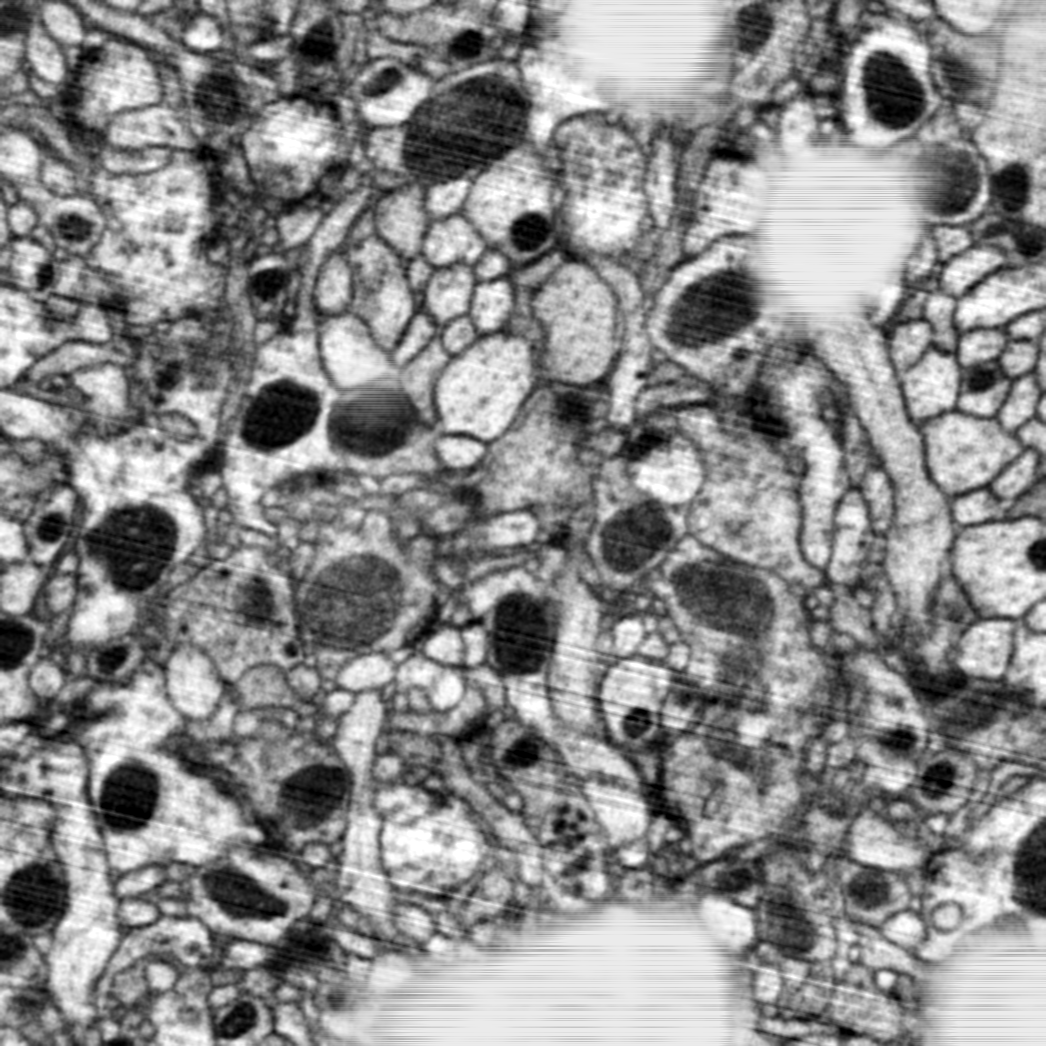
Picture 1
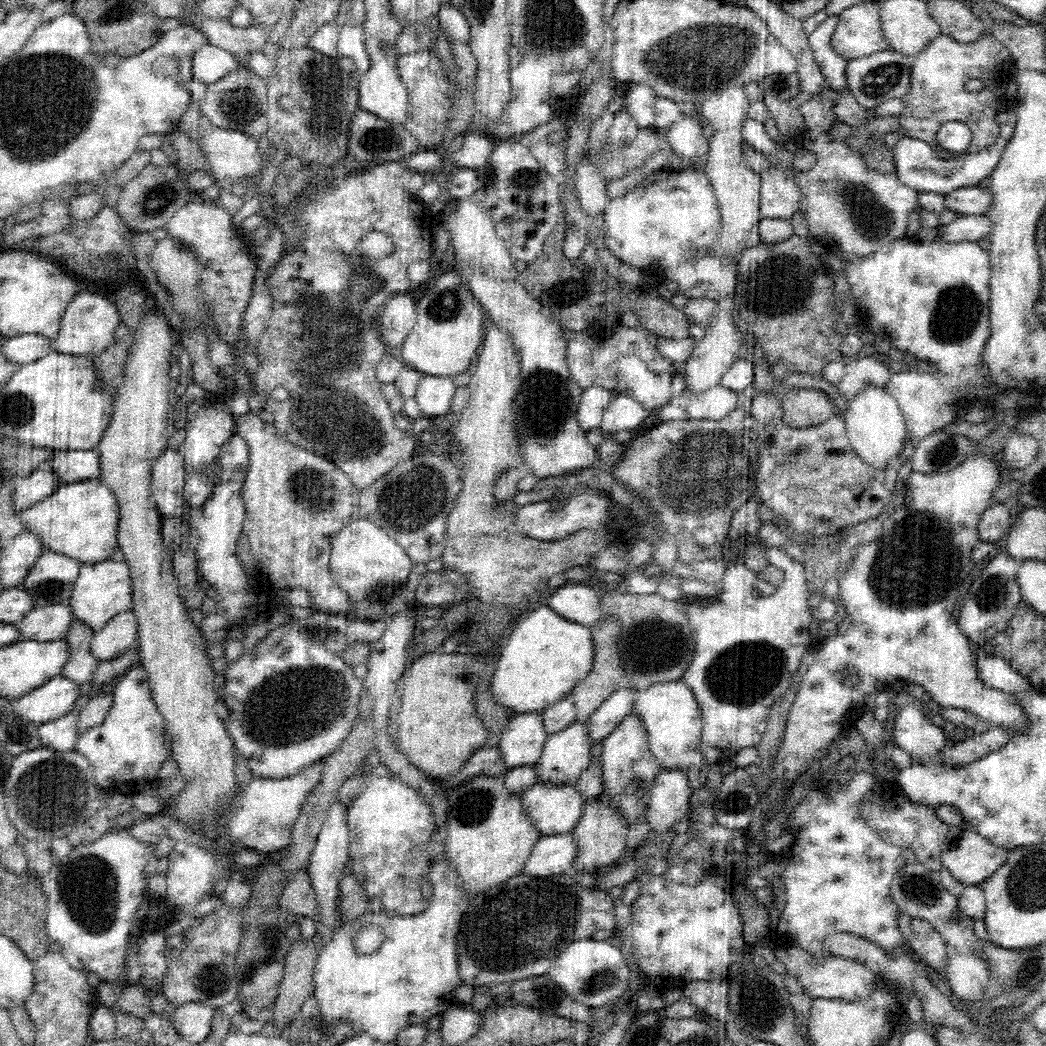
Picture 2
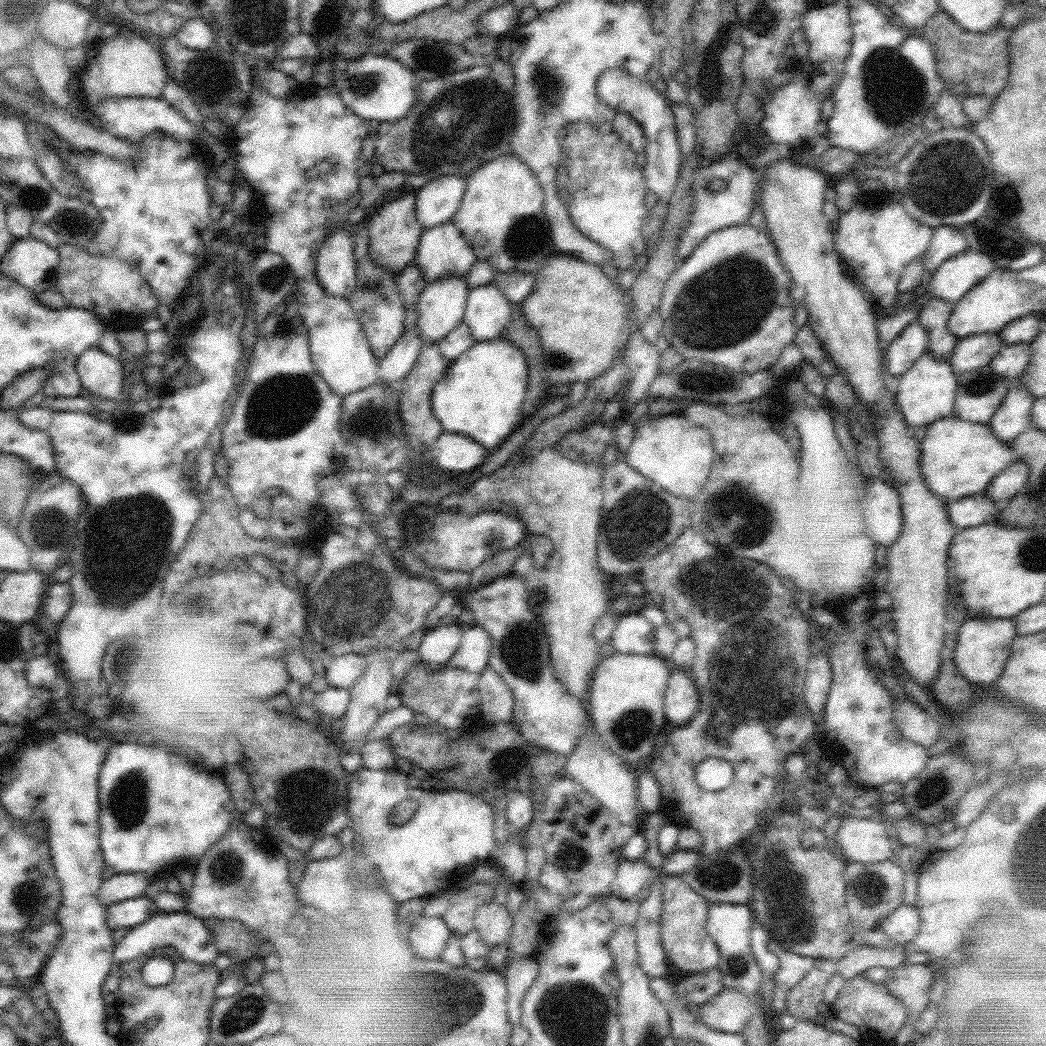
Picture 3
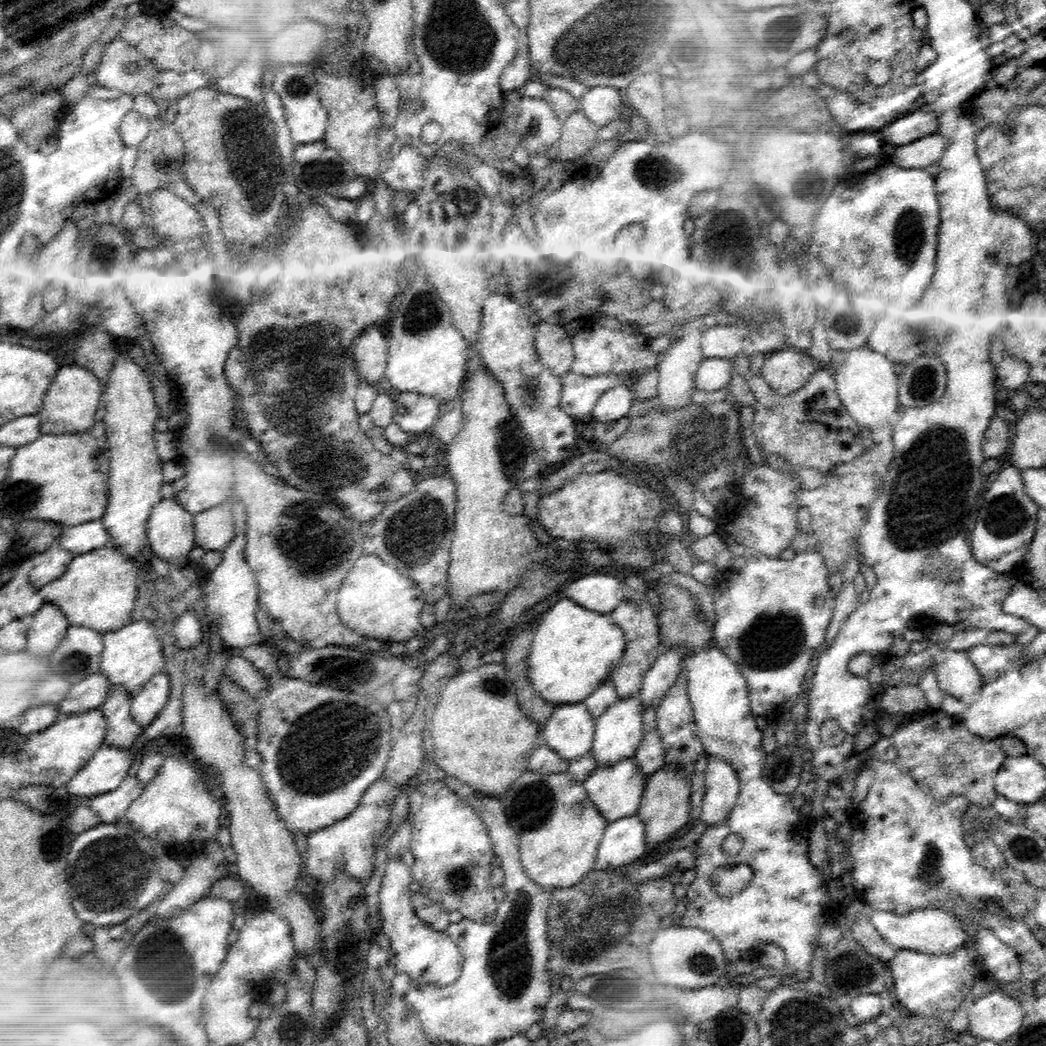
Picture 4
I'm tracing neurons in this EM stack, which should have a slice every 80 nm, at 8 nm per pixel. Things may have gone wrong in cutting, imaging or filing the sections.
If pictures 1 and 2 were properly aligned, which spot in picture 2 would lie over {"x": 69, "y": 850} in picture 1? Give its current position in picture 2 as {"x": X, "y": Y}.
{"x": 1023, "y": 272}

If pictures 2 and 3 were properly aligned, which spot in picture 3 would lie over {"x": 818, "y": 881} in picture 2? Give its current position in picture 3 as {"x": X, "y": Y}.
{"x": 175, "y": 216}

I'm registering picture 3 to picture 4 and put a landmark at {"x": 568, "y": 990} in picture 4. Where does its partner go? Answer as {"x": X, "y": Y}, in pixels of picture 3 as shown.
{"x": 490, "y": 56}

